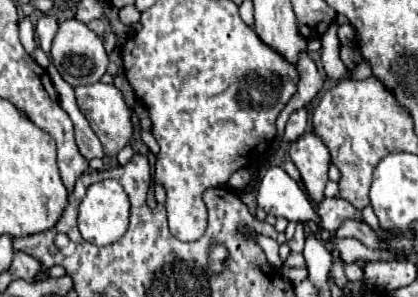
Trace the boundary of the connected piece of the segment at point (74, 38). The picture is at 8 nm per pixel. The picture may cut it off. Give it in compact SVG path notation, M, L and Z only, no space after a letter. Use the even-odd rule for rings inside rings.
M66 19L60 23L60 29L52 41L50 55L52 55L52 61L58 69L58 73L62 75L62 79L66 83L70 83L72 87L98 83L108 67L108 55L104 51L102 39L94 31L90 31L88 25L76 21L76 19Z

